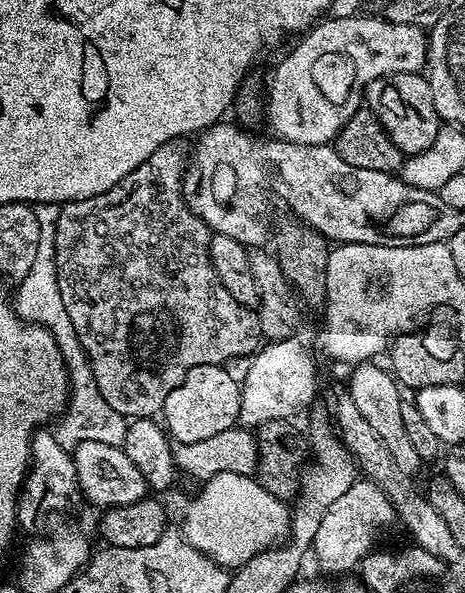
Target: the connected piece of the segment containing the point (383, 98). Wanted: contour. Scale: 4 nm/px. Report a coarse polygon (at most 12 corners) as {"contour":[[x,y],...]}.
{"contour":[[398,73],[364,103],[403,156],[436,141],[429,78]]}

